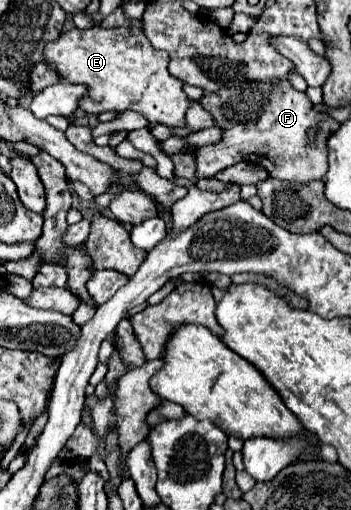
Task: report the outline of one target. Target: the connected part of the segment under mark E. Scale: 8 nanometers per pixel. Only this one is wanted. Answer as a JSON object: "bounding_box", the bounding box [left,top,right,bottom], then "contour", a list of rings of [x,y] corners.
{"bounding_box":[45,26,191,128],"contour":[[[99,26],[81,30],[81,28],[73,28],[69,32],[63,32],[53,44],[45,46],[45,62],[49,62],[51,68],[55,68],[57,72],[61,72],[61,76],[69,82],[77,82],[77,84],[87,84],[89,86],[89,94],[85,96],[85,100],[81,100],[81,108],[89,114],[101,114],[101,112],[117,112],[117,110],[135,110],[141,116],[147,118],[149,124],[163,124],[169,128],[185,128],[185,112],[191,106],[189,96],[185,94],[183,86],[185,82],[177,76],[173,76],[169,72],[169,56],[167,52],[155,50],[149,40],[145,38],[143,30],[137,32],[137,28],[113,28],[113,30],[105,30]]]}

